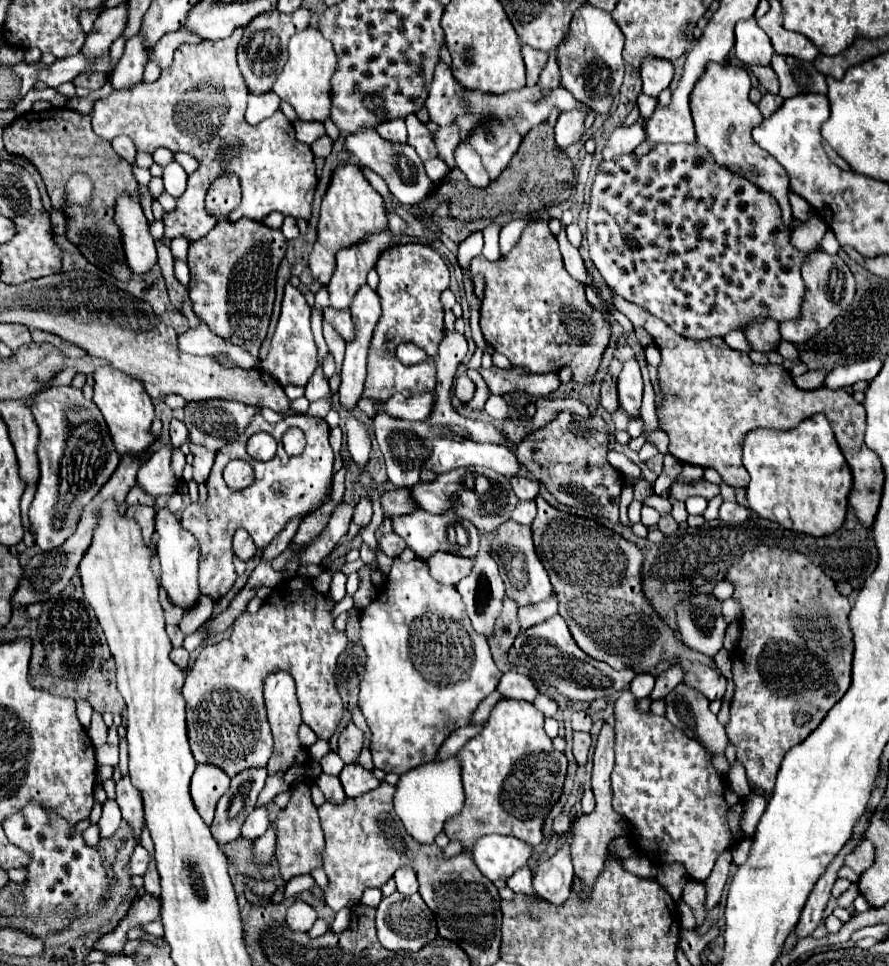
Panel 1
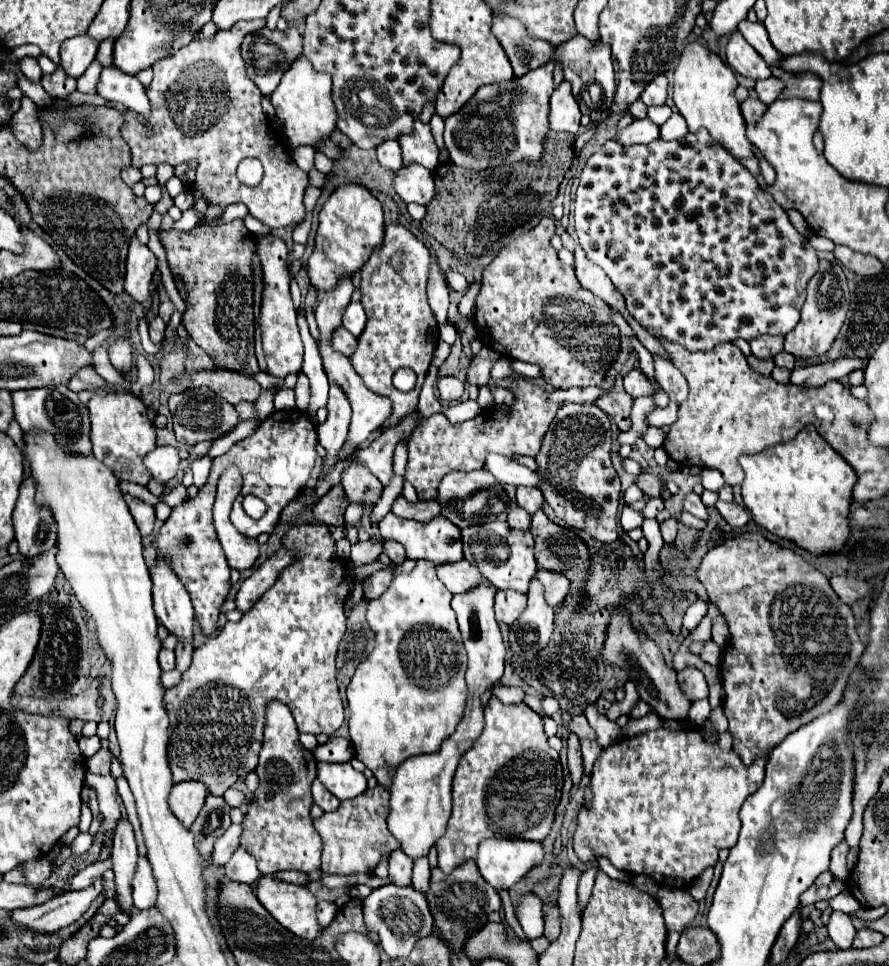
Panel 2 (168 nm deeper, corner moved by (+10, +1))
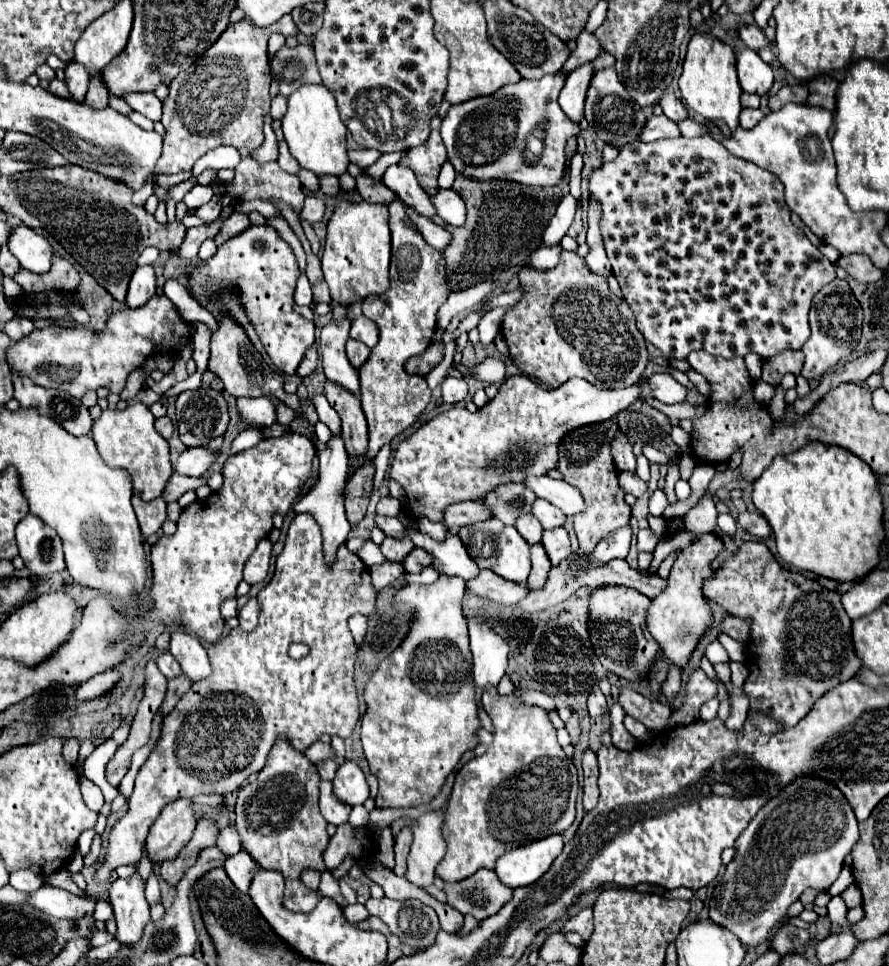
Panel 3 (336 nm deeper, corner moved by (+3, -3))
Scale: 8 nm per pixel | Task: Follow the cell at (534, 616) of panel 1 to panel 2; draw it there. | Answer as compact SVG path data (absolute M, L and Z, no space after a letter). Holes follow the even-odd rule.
M538 570L536 572L538 580L544 584L546 588L546 598L550 606L560 606L568 594L570 582L566 578L566 574L556 574L556 572L548 572L548 570Z

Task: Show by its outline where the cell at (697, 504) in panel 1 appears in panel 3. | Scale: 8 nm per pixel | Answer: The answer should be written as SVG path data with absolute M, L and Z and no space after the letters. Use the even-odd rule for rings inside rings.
M719 514L719 516L717 516L717 526L719 526L719 528L725 532L725 534L735 536L737 522L733 520L733 516L731 516L731 514Z

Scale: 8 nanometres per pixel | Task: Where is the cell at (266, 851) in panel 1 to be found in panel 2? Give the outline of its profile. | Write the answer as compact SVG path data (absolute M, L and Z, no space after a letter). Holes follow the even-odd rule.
M238 848L232 858L224 864L226 870L226 878L234 880L234 882L244 882L244 884L252 884L260 878L260 870L256 866L256 858L250 856L248 852L244 852L244 848Z

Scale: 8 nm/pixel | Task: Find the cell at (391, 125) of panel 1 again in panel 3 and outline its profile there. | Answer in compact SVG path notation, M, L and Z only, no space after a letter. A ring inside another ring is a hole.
M403 164L389 166L383 176L383 184L391 188L405 204L415 208L419 214L429 216L429 218L435 214L435 208L431 206L427 192L419 186L415 172L409 172Z

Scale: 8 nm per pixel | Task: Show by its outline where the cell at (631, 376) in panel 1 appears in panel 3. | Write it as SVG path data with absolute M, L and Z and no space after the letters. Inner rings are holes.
M653 374L653 376L649 376L647 384L649 384L651 392L653 392L653 398L657 398L663 404L677 404L677 402L685 400L687 388L681 386L669 374Z

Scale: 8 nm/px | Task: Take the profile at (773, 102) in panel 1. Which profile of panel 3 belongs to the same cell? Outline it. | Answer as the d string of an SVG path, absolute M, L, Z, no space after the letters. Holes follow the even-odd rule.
M743 108L743 112L741 112L741 116L739 116L739 124L743 126L743 128L753 128L755 124L759 124L761 120L765 118L765 114L763 114L763 110L755 110L755 108Z

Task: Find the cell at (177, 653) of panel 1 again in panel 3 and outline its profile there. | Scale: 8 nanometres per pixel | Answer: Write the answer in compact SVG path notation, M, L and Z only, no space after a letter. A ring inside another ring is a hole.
M165 652L165 654L161 654L161 656L159 656L157 666L159 666L159 670L163 672L163 676L165 676L165 678L175 678L175 676L179 676L179 674L181 674L179 662L177 662L177 660L175 660L175 656L171 656L169 652Z

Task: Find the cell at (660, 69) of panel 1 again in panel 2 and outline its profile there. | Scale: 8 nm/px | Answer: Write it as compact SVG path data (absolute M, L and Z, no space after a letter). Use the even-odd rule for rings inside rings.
M656 76L656 80L652 80L652 84L648 84L648 88L644 88L642 92L642 102L648 106L662 106L666 104L668 92L666 92L666 76Z

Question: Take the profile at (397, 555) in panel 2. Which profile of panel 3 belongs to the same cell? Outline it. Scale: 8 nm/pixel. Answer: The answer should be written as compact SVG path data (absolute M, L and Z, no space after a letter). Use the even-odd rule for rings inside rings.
M413 548L411 550L411 554L407 554L405 558L403 558L403 568L405 568L405 572L421 572L421 568L425 568L425 566L429 566L431 564L431 556L425 552L425 550L419 550L419 548Z

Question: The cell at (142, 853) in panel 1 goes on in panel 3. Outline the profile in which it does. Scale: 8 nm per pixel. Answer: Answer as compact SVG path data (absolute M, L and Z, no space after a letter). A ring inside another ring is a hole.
M41 886L39 890L29 894L25 904L31 908L39 908L41 912L47 912L49 916L55 918L81 918L93 915L96 903L92 900L79 899L61 888Z

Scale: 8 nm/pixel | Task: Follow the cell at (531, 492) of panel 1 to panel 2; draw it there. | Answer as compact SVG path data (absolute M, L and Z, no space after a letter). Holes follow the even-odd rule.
M518 488L516 498L518 498L518 504L520 504L528 514L534 514L534 512L542 510L544 496L542 496L542 492L540 492L538 488Z

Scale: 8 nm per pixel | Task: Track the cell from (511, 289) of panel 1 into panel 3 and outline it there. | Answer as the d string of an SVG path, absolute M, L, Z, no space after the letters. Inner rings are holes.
M563 250L559 254L559 264L555 268L537 270L525 266L517 272L517 278L521 282L523 298L507 308L501 322L501 336L507 342L509 356L515 360L517 368L523 374L553 388L559 388L569 378L577 376L597 388L611 388L611 390L629 388L631 380L641 378L647 366L647 348L643 334L635 326L635 316L633 312L629 312L627 302L617 298L609 290L605 278L591 274L587 270L583 258L579 258L575 252Z

